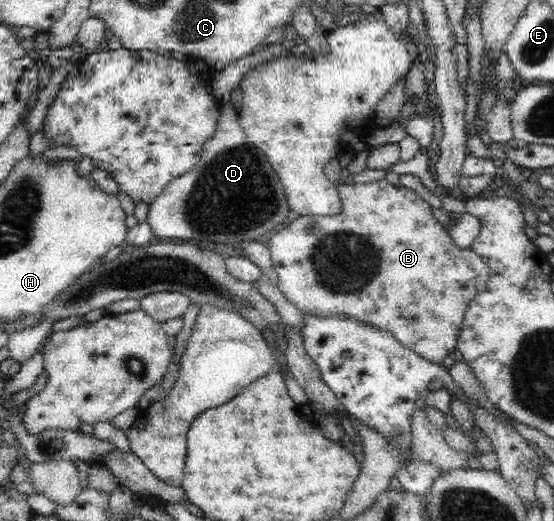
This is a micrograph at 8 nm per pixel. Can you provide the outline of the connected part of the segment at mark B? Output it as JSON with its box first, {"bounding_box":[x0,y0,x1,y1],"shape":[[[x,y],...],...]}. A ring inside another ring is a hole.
{"bounding_box":[267,179,491,364],"shape":[[[344,179],[338,186],[336,193],[342,202],[340,213],[327,217],[300,216],[295,221],[290,222],[287,227],[271,236],[267,246],[272,255],[274,269],[276,269],[278,275],[279,289],[285,298],[301,311],[318,316],[350,315],[356,317],[358,321],[370,323],[392,333],[396,340],[400,341],[400,344],[412,349],[412,352],[416,352],[421,358],[432,363],[441,364],[449,352],[456,350],[457,334],[464,320],[464,313],[468,308],[468,303],[486,288],[487,282],[490,280],[491,270],[488,263],[471,248],[468,250],[456,248],[451,243],[448,231],[443,229],[442,224],[438,223],[432,216],[433,208],[431,207],[433,205],[428,206],[420,197],[416,197],[410,189],[406,189],[404,186],[401,189],[396,189],[391,184],[388,184],[386,179],[363,185],[354,184],[348,179]]]}

